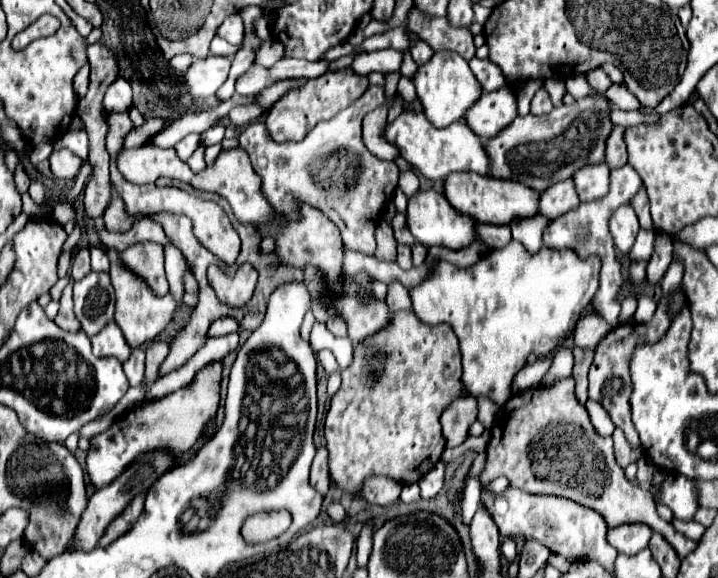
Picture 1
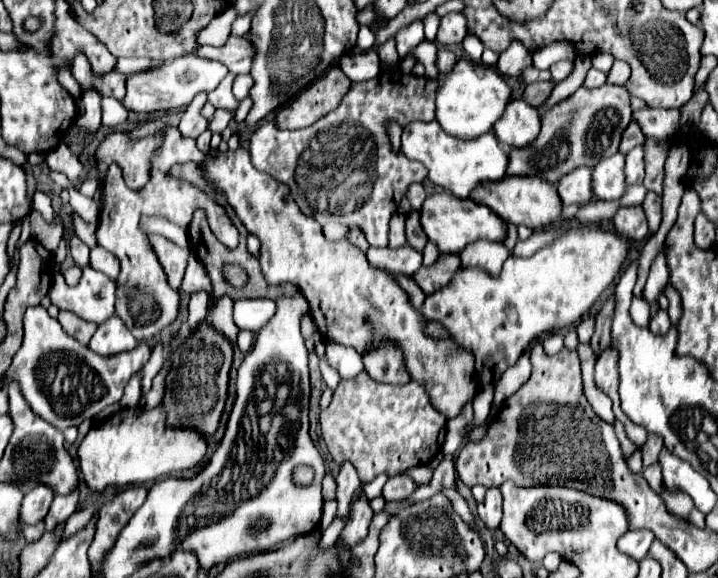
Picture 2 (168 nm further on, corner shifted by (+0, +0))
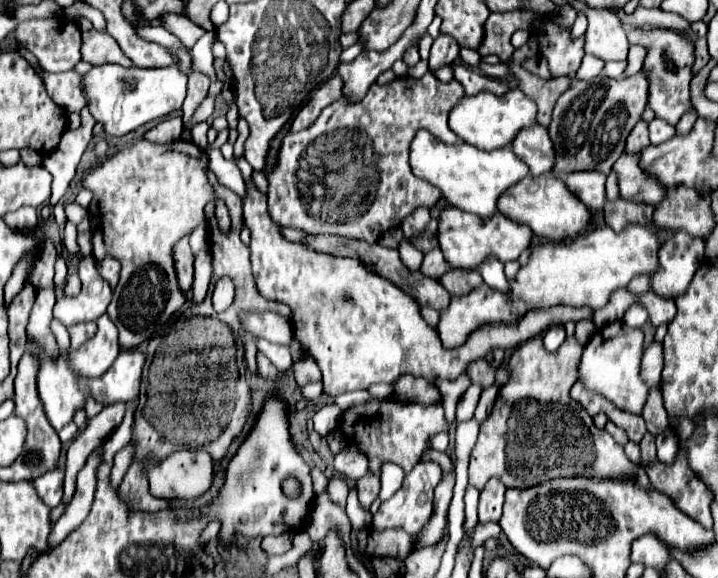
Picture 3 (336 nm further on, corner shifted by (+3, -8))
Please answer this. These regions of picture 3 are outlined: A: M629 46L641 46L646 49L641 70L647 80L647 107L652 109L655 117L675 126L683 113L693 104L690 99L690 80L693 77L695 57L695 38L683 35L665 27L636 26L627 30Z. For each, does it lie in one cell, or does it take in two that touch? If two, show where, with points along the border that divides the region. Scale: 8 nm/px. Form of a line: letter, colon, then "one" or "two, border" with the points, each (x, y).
A: one

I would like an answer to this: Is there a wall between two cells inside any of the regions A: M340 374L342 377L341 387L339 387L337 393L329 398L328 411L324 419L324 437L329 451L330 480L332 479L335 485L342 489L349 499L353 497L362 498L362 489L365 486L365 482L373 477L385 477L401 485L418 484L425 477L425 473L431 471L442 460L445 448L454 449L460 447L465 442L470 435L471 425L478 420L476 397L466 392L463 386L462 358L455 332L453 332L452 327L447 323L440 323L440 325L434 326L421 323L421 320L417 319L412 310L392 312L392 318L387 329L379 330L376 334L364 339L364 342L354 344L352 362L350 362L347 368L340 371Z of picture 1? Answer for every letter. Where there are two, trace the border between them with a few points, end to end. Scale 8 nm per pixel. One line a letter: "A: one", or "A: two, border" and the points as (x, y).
A: two, border (466, 392), (453, 401), (440, 414), (441, 433), (446, 447)

